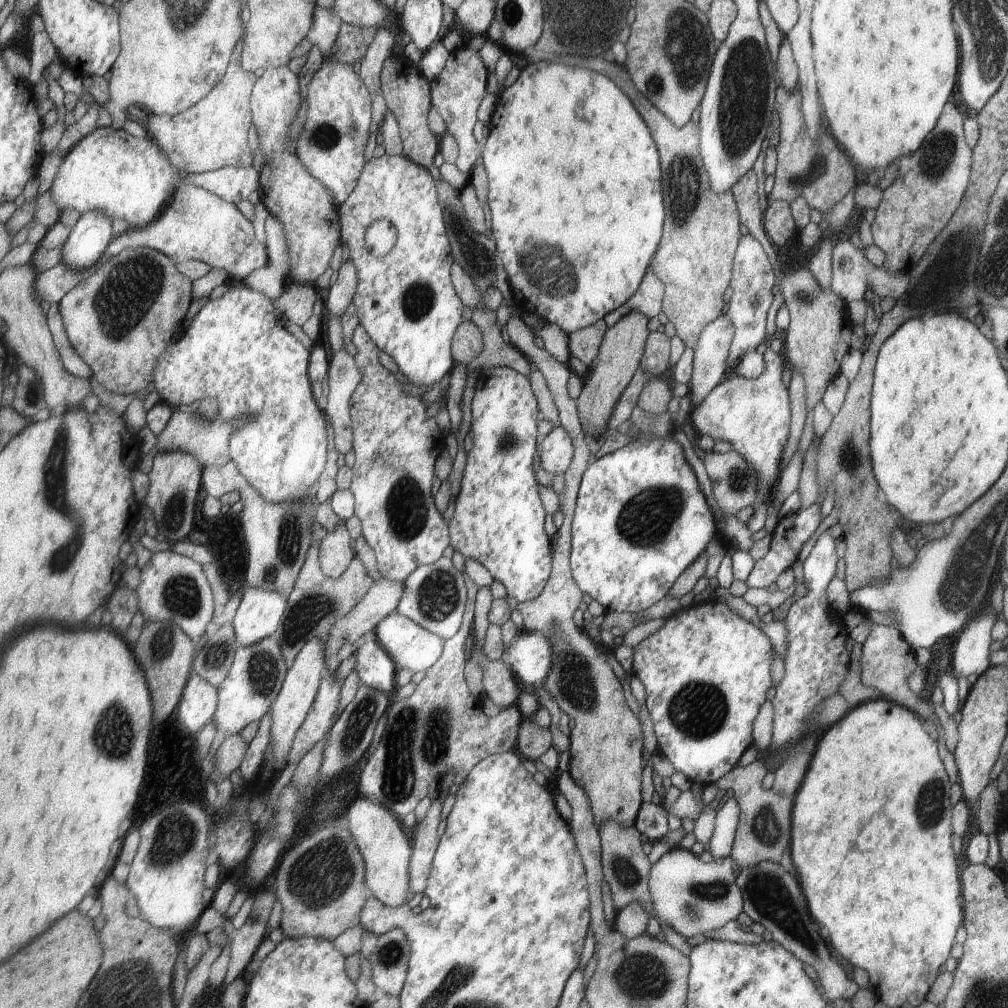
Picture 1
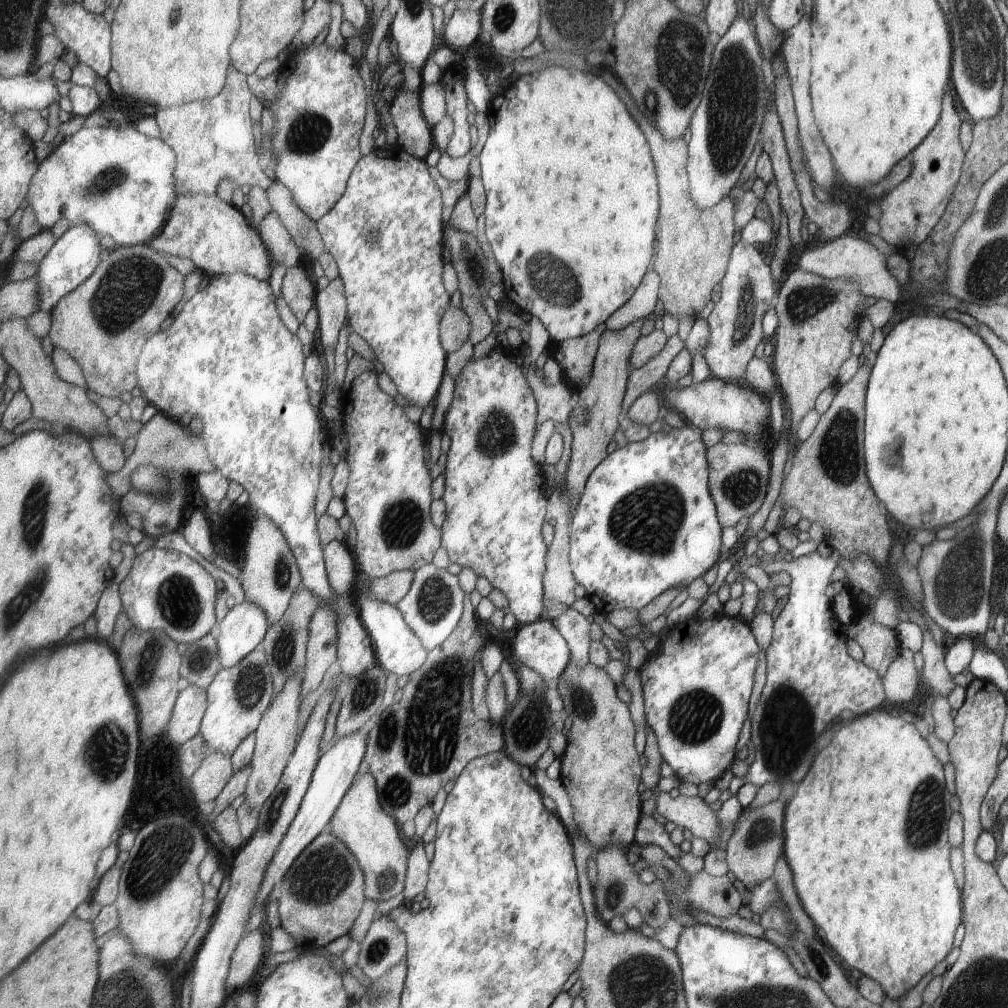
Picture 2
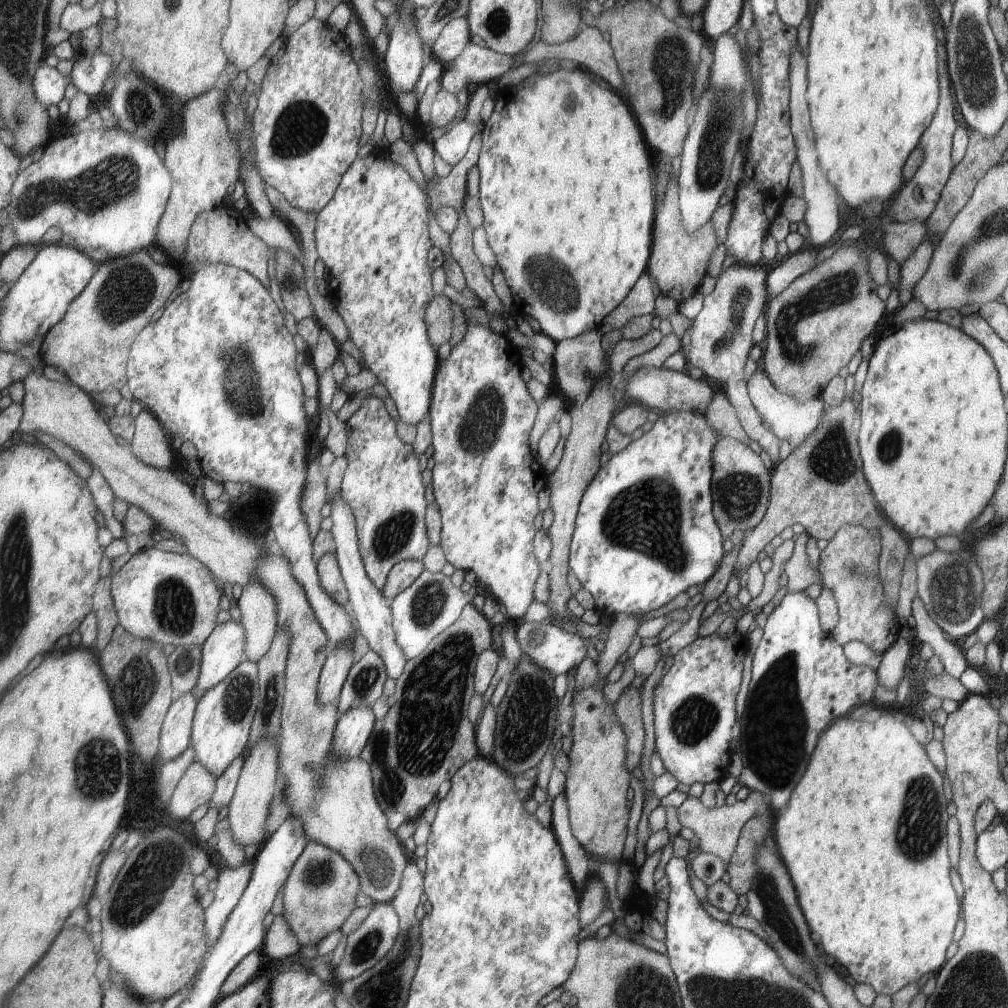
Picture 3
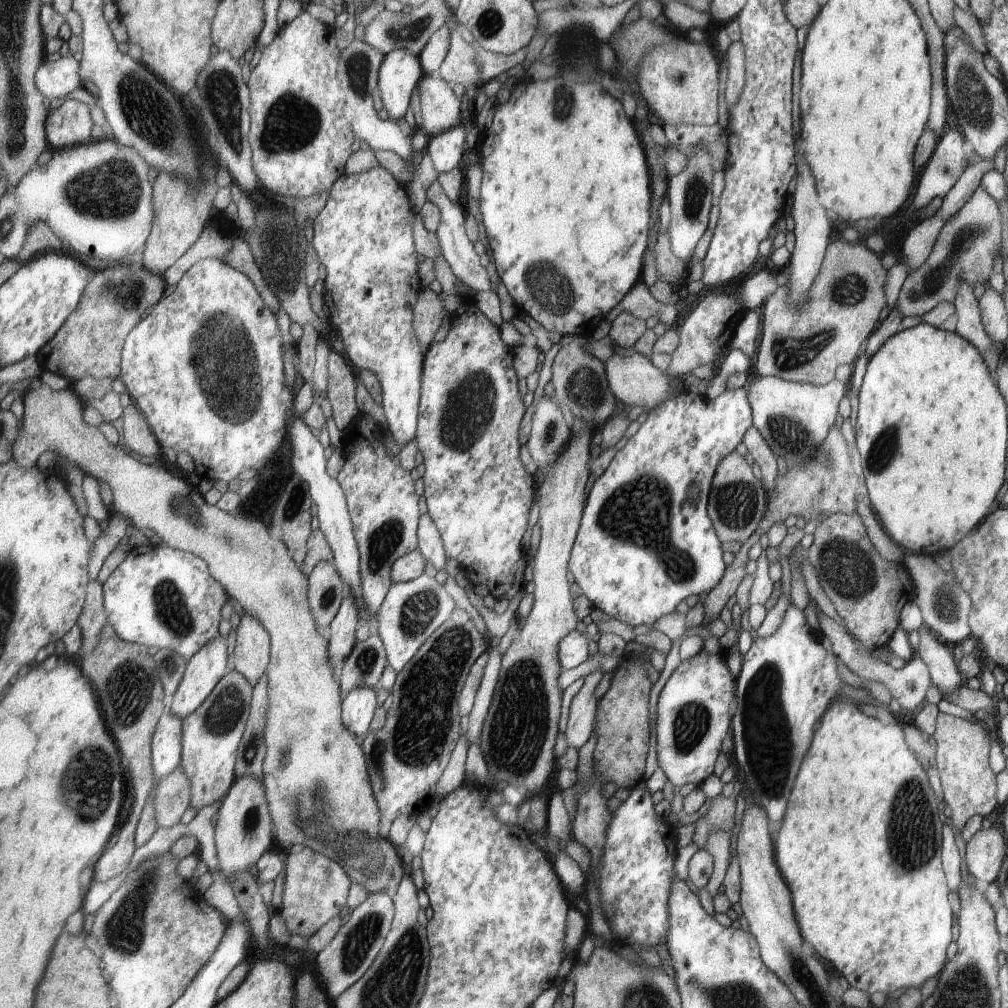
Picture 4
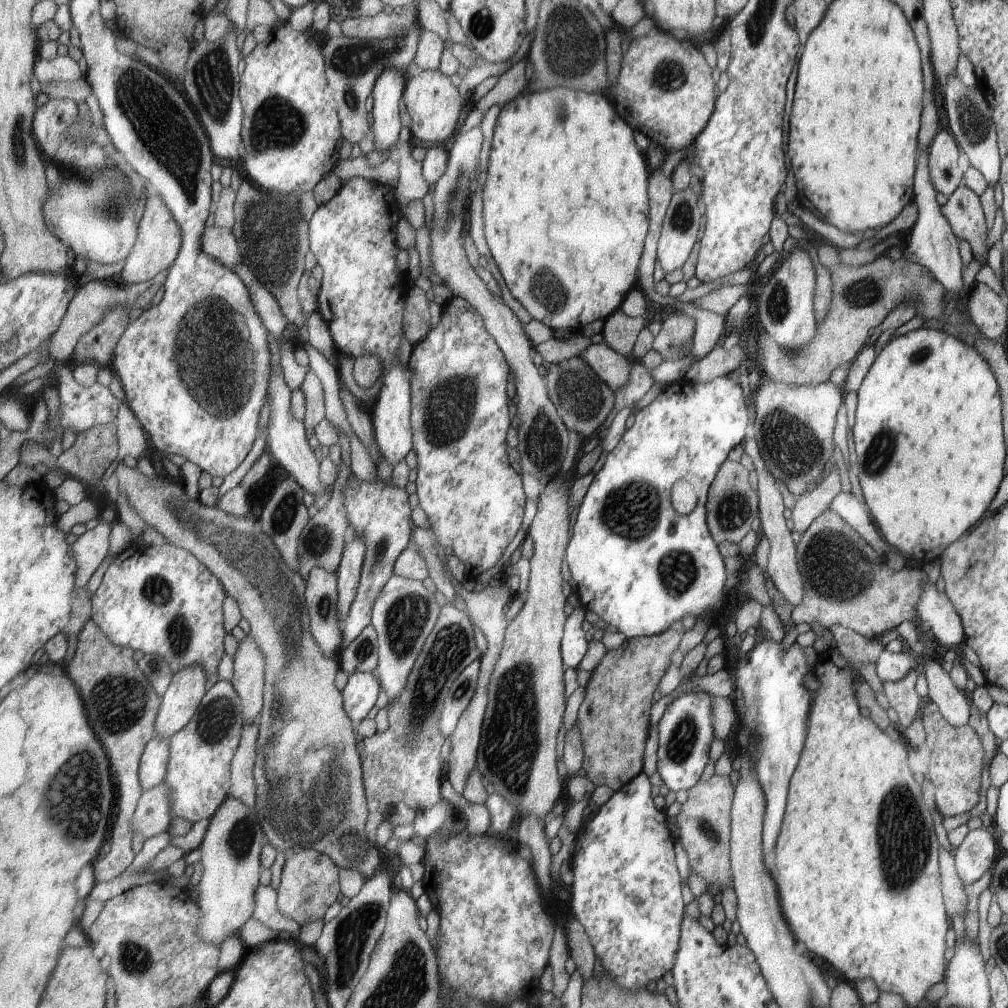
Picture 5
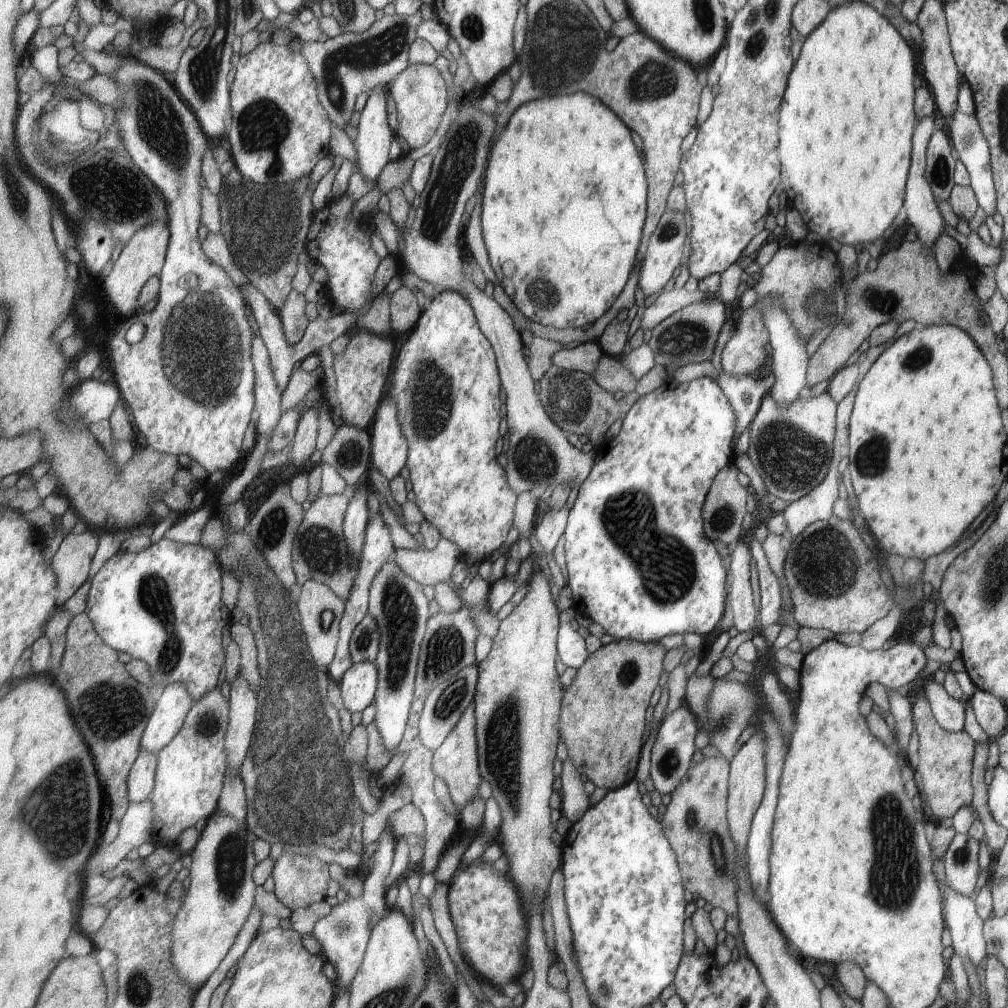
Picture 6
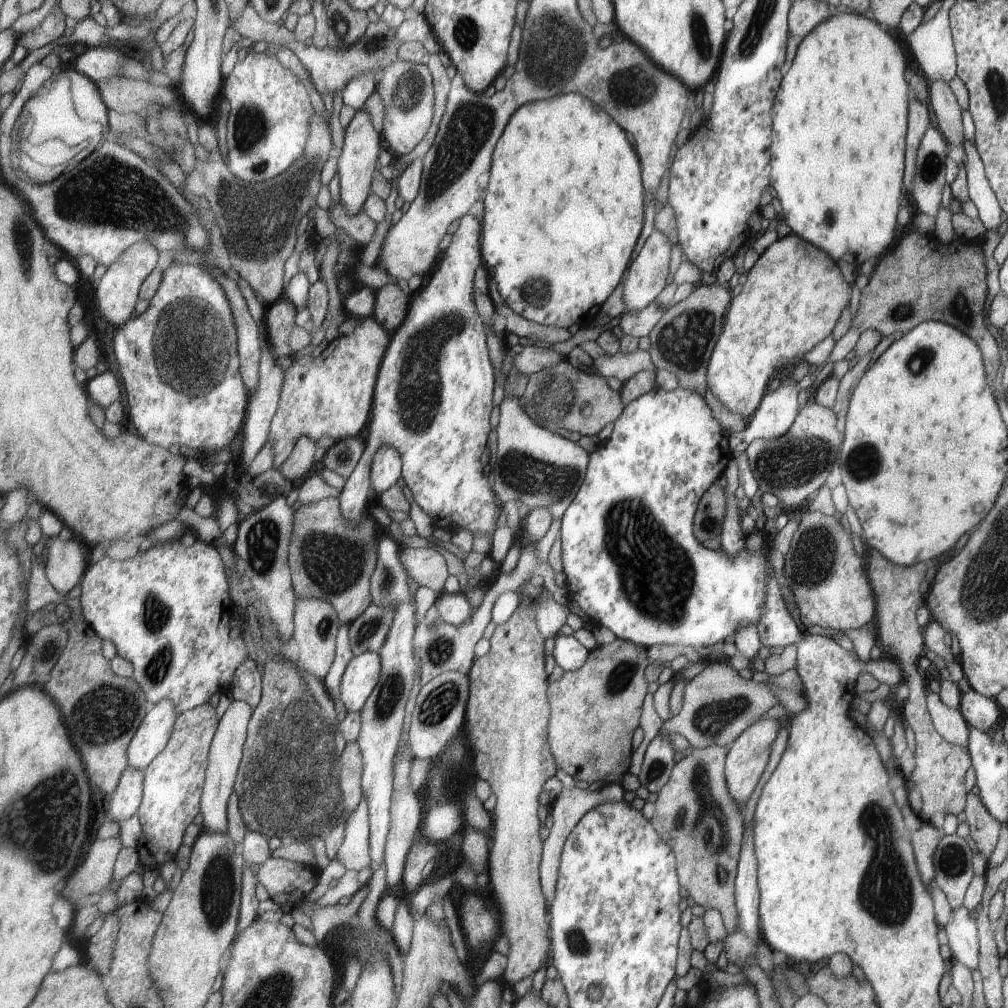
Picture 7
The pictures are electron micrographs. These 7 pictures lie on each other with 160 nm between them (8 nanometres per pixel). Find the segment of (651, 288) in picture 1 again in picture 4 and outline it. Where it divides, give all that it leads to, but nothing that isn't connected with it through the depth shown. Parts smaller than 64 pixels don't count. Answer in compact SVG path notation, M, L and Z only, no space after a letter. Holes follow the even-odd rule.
M643 283L635 284L633 288L630 288L629 292L617 303L617 306L607 312L605 319L611 322L620 312L628 312L635 318L644 321L651 316L656 316L658 322L665 323L667 327L675 327L677 318L677 310L673 305L664 305L653 299L648 286Z

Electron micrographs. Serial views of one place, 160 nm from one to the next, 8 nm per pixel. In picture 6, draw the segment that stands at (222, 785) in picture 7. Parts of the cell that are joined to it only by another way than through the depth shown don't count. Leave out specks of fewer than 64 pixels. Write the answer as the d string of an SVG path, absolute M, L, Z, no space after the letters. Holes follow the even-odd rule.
M237 674L231 683L230 691L230 725L226 737L226 753L228 754L228 770L240 767L249 754L256 734L259 710L258 693L249 681Z

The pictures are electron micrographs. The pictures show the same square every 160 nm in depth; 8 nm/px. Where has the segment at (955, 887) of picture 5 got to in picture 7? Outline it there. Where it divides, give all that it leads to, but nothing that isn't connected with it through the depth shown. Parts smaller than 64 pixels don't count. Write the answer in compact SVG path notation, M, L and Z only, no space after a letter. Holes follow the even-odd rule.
M961 905L950 912L951 918L944 925L947 945L950 948L951 959L964 964L969 970L978 968L978 936L975 920L969 917L969 911Z

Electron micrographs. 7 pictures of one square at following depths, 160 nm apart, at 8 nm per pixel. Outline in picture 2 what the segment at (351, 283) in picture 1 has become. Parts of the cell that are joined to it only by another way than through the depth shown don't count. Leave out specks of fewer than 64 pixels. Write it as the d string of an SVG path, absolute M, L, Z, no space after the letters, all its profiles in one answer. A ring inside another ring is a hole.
M338 276L316 296L320 312L320 340L323 349L337 346L348 316L348 298L344 280Z

